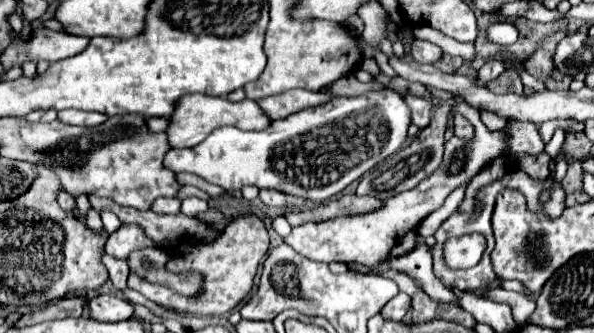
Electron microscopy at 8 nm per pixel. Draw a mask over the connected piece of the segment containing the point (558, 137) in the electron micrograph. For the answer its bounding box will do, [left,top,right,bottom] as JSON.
[544,128,565,179]

